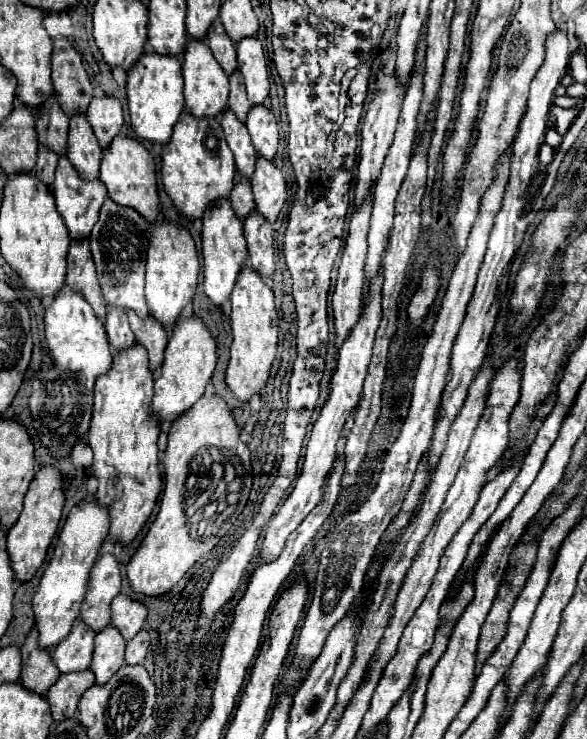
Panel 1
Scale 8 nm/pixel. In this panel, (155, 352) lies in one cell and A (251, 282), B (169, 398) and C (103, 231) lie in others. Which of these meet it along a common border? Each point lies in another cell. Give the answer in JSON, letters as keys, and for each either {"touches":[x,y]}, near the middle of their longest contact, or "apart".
{"A":"apart","B":{"touches":[163,353]},"C":{"touches":[137,315]}}

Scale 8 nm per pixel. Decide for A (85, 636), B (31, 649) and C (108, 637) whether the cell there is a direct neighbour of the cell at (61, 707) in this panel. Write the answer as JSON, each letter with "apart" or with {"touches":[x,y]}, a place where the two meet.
{"A":{"touches":[74,671]},"B":{"touches":[52,685]},"C":{"touches":[93,674]}}

